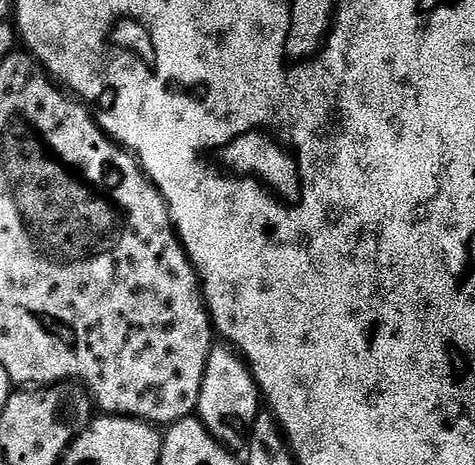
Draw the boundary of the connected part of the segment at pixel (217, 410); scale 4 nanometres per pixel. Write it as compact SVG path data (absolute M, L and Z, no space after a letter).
M216 343L212 346L212 354L206 363L206 375L202 379L202 391L200 392L200 408L198 416L204 425L211 430L216 437L225 443L232 443L236 433L243 434L256 421L257 415L262 411L262 394L259 385L256 384L256 376L248 367L248 362L233 346L227 343Z

